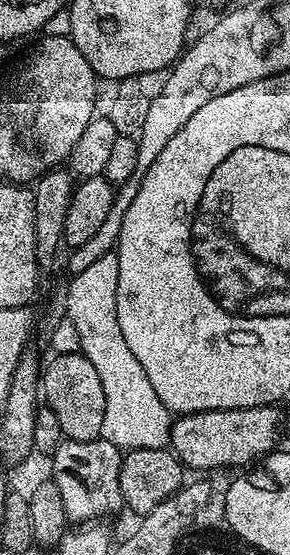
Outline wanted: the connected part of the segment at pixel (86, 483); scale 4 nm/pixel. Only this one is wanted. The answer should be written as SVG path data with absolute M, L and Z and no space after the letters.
M101 438L88 442L63 439L52 457L54 463L52 479L60 489L67 521L86 522L91 518L102 518L105 512L123 511L124 505L118 481L123 455L123 449L112 446L112 442Z

